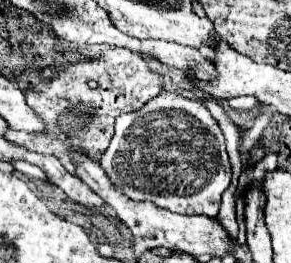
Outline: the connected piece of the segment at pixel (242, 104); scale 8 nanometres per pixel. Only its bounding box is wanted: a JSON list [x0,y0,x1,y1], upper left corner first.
[229,97,257,111]

